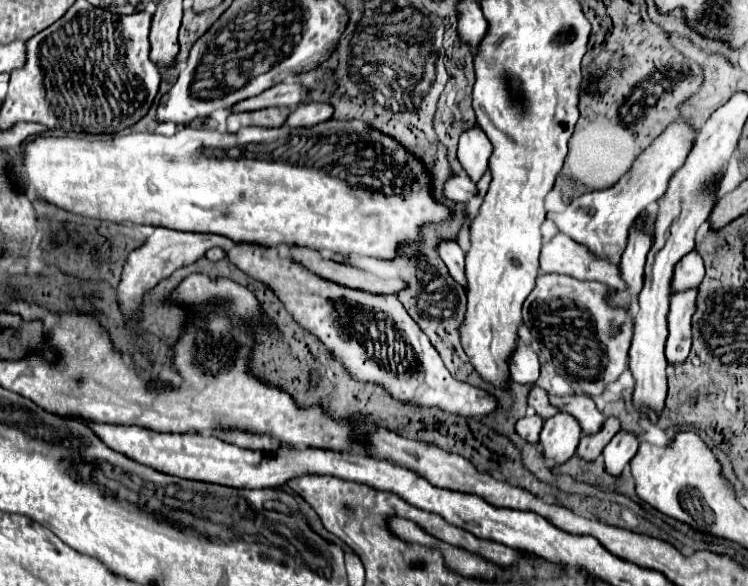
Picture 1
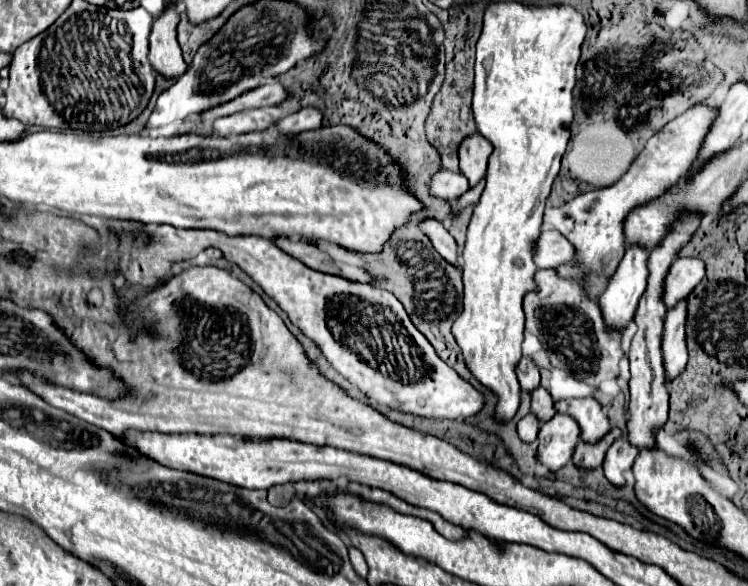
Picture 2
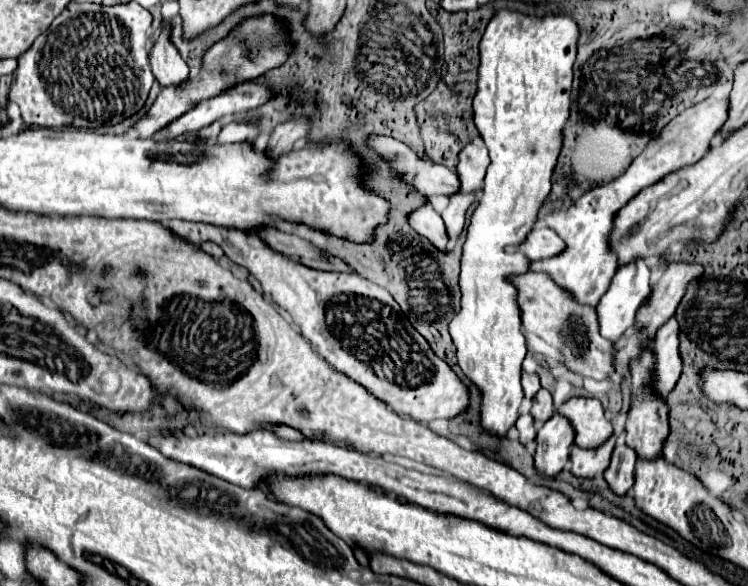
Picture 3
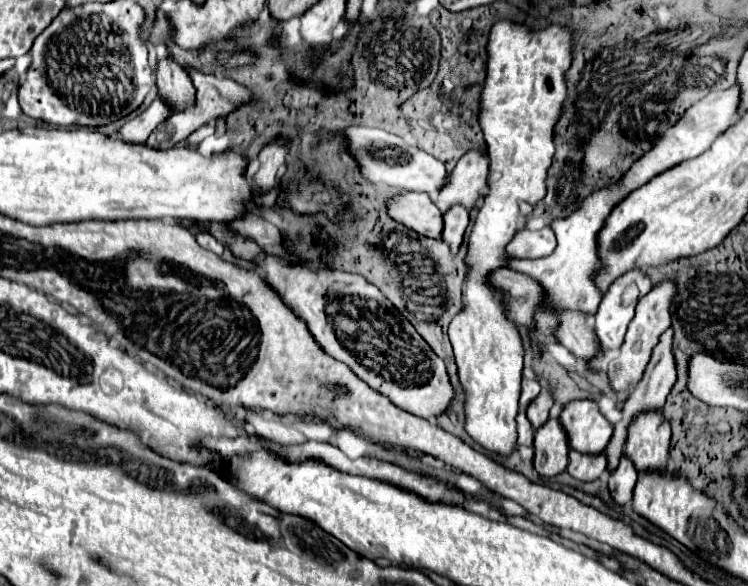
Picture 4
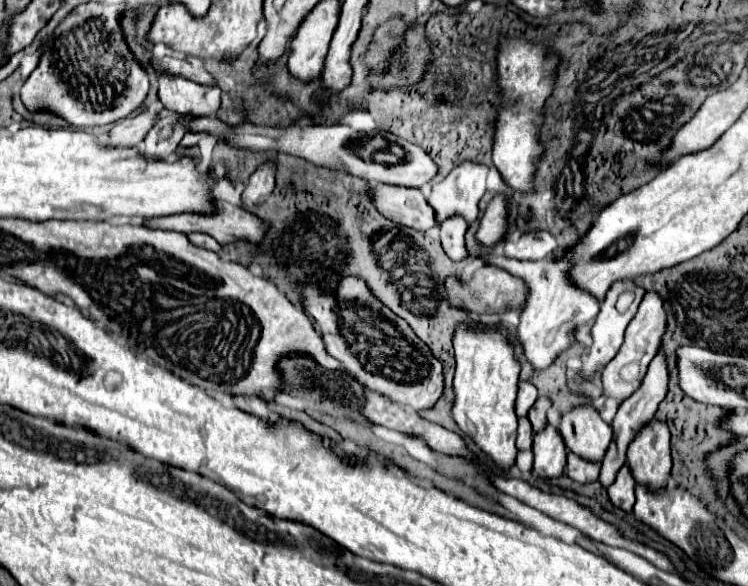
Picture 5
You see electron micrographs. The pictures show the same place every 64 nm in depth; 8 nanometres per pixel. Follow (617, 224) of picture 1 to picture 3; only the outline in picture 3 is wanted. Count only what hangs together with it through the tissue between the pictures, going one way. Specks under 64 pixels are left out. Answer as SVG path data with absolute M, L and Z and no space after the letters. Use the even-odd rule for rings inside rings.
M706 98L682 114L678 114L664 130L652 138L652 142L644 148L644 152L630 164L630 168L616 180L592 188L586 192L578 202L572 204L572 208L562 212L548 212L546 224L564 240L564 250L552 258L530 262L532 272L544 272L552 278L556 286L560 286L564 292L572 294L578 304L596 308L600 298L610 286L610 280L616 272L616 256L608 250L608 234L612 230L612 218L620 206L624 206L634 194L640 192L640 188L650 186L652 182L658 182L664 178L664 174L670 174L678 170L680 166L698 162L710 148L716 134L720 134L722 126L728 120L728 98L716 100Z

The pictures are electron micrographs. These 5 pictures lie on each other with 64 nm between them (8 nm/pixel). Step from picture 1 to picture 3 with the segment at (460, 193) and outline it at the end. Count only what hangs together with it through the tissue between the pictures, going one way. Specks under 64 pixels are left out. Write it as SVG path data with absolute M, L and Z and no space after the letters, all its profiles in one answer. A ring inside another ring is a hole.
M370 134L370 138L366 138L366 140L368 140L366 144L368 144L382 160L388 162L392 174L394 174L400 182L404 182L404 184L412 186L414 190L418 190L420 194L424 194L424 196L432 196L432 194L450 196L450 194L454 194L454 192L458 190L460 182L458 182L458 178L456 178L456 174L454 174L452 170L448 170L446 166L436 164L436 162L432 162L432 160L420 158L420 154L418 154L416 150L410 150L404 142L400 142L400 140L396 140L396 138L390 138L390 136L382 136L382 134L376 134L376 136Z

